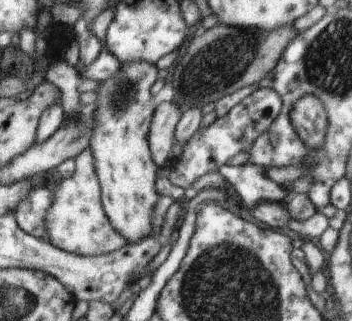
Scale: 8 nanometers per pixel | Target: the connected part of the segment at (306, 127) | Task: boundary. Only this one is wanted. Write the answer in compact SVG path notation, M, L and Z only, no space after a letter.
M306 94L294 105L290 115L293 127L308 147L317 150L324 145L329 125L327 111L317 95Z

